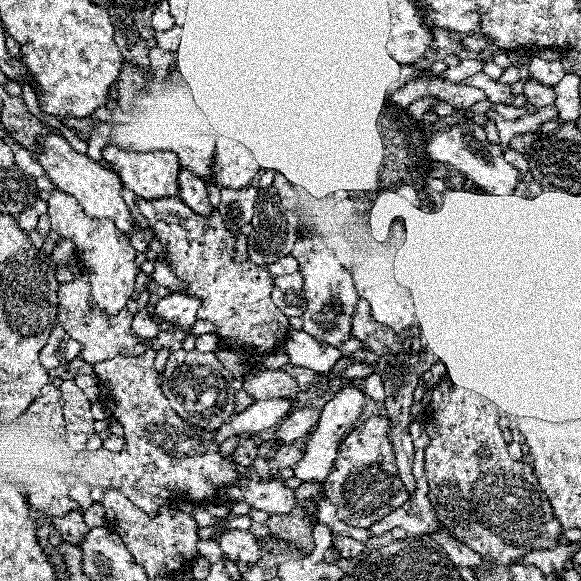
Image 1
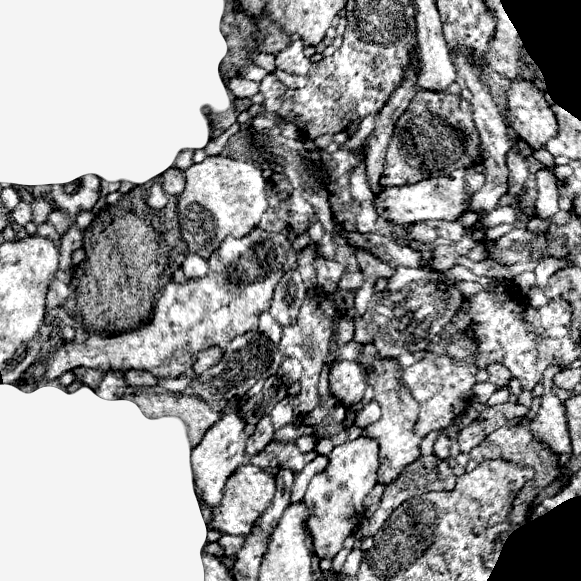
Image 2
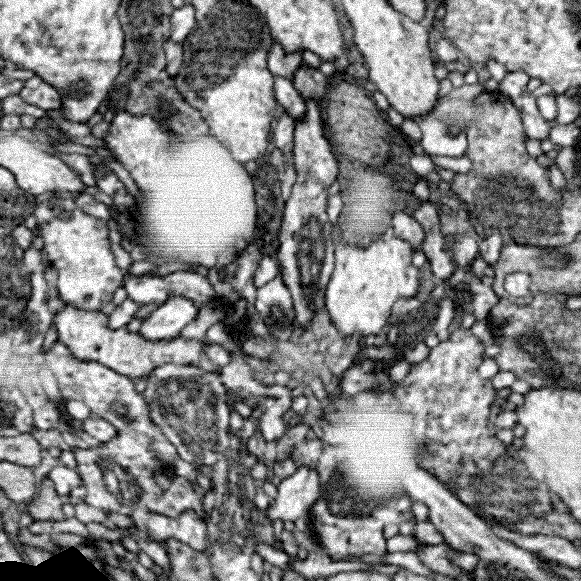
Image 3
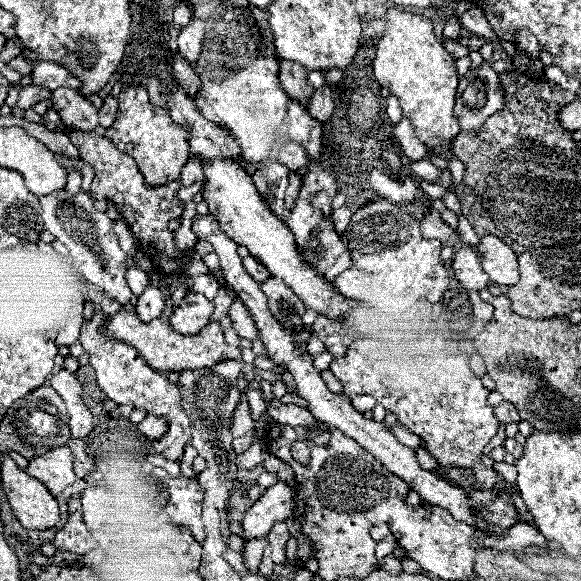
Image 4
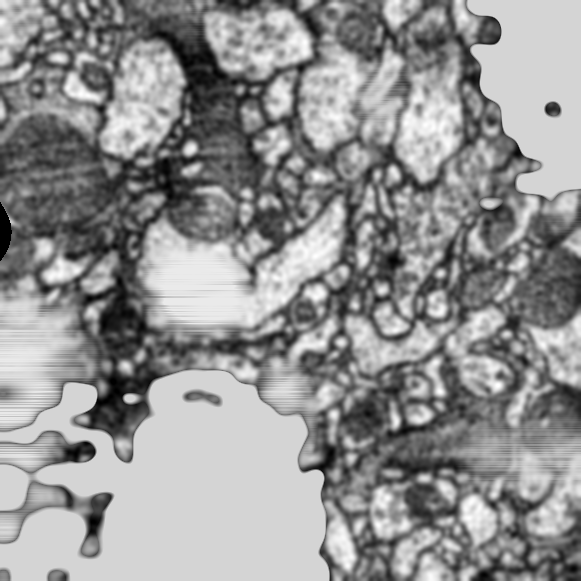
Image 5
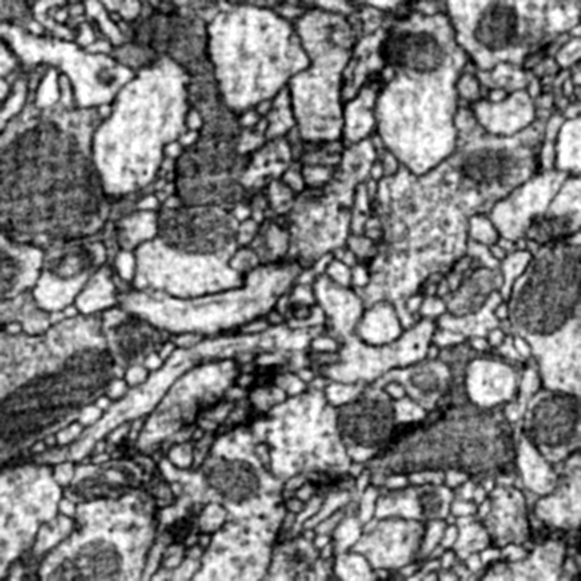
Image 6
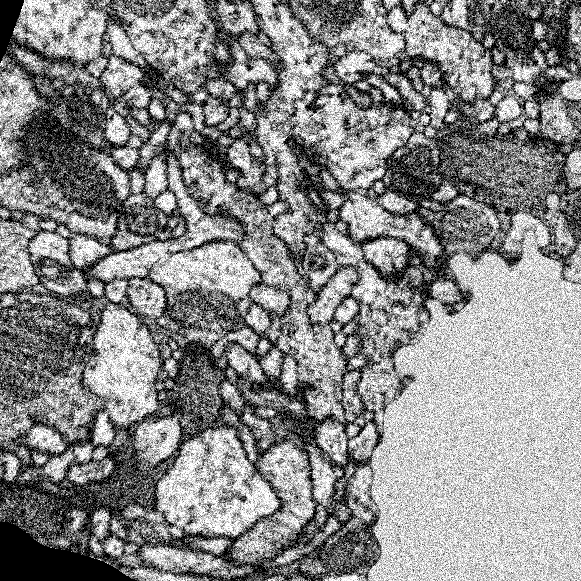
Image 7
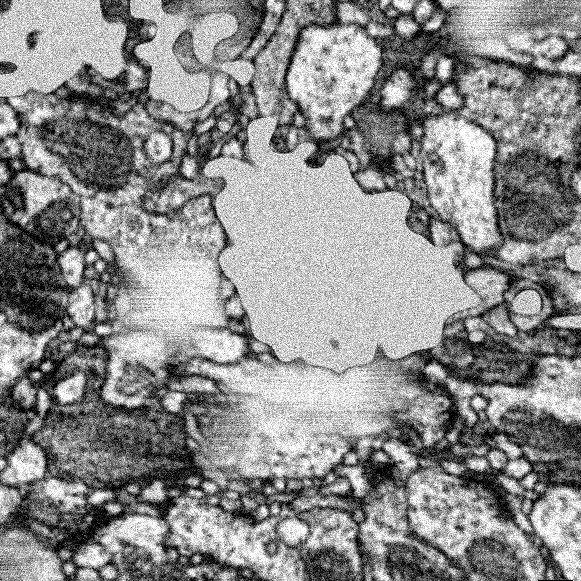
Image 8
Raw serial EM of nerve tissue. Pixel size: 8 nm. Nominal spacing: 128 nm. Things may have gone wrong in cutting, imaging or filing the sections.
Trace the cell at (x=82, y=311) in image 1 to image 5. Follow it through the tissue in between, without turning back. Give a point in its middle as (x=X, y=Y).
(x=375, y=354)

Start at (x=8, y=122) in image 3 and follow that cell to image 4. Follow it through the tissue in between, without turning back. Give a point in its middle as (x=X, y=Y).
(x=28, y=97)

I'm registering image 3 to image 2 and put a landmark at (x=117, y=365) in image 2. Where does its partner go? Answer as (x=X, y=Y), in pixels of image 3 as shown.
(x=303, y=97)

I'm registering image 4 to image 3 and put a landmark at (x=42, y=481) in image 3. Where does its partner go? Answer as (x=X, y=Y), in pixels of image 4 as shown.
(x=73, y=506)

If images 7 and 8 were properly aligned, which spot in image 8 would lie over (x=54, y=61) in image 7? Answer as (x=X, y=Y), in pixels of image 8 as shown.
(x=574, y=477)

